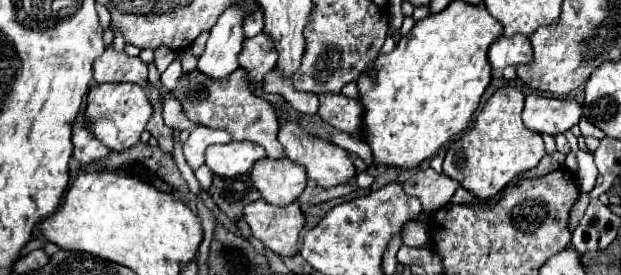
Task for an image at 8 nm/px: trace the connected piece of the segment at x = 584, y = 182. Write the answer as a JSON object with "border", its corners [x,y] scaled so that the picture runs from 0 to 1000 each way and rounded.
{"border":[[[915,473],[907,484],[915,505],[919,531],[919,549],[928,560],[932,615],[929,625],[928,662],[936,702],[948,702],[960,676],[960,651],[965,633],[963,615],[957,593],[955,564],[942,560],[934,549],[931,535],[929,502]]]}

